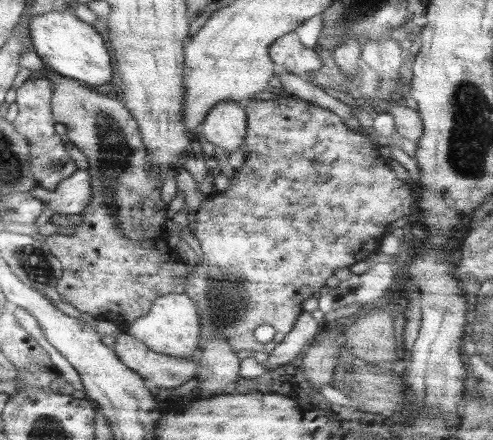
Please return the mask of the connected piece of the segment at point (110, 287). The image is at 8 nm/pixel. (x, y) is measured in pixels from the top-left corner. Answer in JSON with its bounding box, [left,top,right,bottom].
[36,67,189,328]

